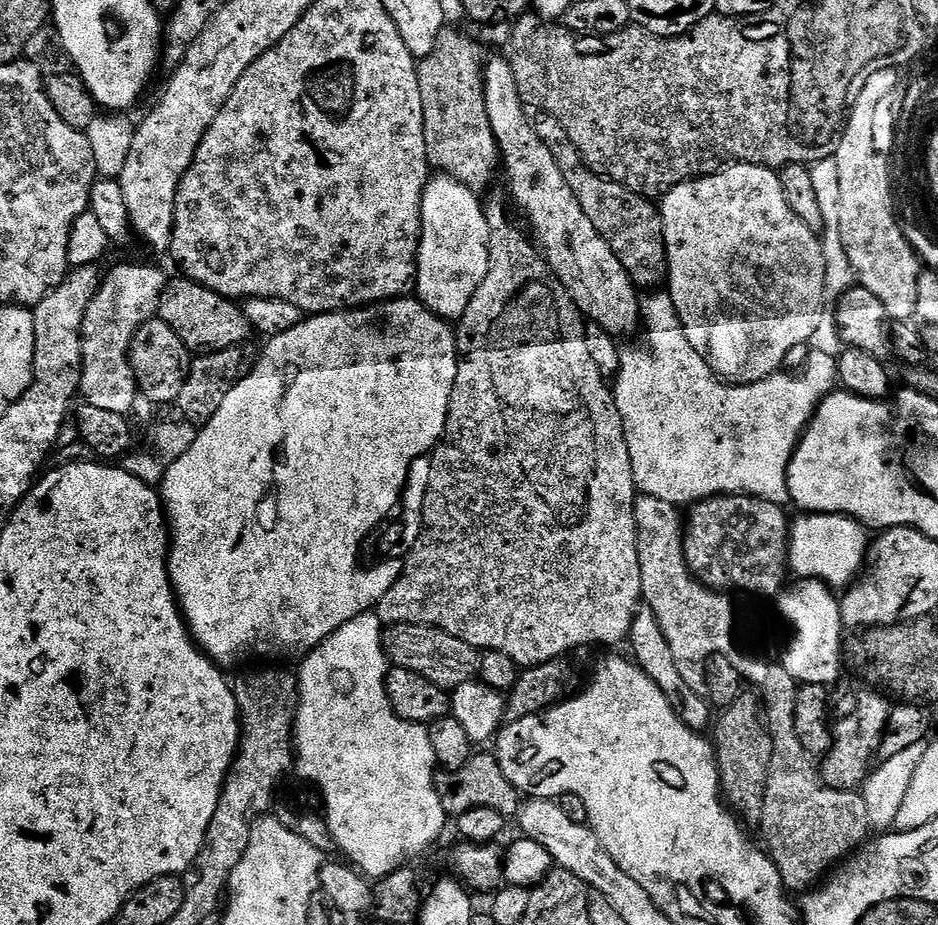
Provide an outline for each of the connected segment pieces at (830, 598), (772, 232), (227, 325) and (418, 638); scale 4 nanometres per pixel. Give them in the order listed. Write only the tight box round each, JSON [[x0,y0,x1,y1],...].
[[775,577,846,686],[658,162,828,384],[159,278,254,353],[386,624,481,690]]

